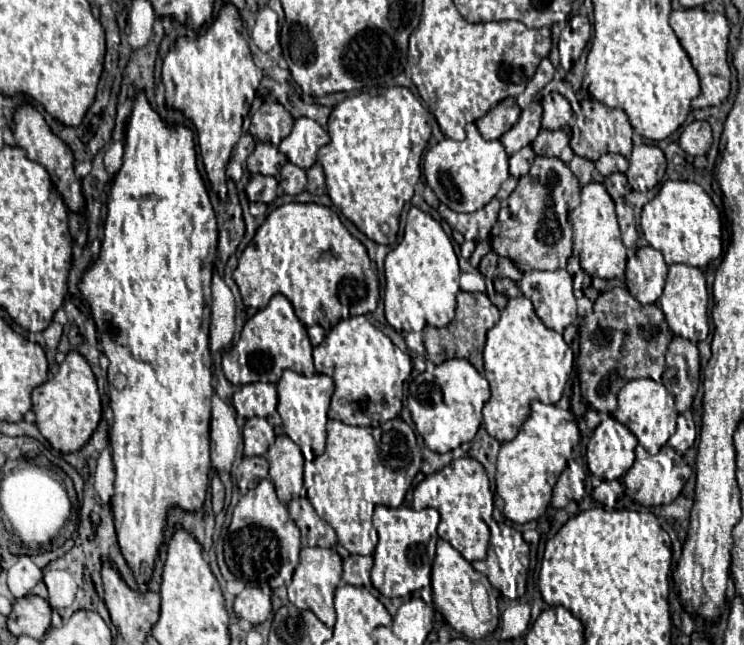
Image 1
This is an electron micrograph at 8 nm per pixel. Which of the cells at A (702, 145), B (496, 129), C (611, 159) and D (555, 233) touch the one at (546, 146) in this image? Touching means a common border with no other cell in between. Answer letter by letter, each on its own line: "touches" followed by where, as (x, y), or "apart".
A: apart
B: apart
C: apart
D: touches (547, 156)

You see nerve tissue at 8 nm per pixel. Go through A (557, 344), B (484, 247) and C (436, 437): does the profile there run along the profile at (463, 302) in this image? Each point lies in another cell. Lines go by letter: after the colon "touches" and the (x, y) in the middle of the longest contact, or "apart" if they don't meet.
A: touches (485, 341)
B: apart
C: touches (462, 358)

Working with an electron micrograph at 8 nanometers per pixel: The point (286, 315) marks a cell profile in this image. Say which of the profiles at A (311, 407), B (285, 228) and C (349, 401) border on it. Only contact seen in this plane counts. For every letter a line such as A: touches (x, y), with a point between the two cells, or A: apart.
A: touches (294, 372)
B: touches (292, 306)
C: touches (313, 359)

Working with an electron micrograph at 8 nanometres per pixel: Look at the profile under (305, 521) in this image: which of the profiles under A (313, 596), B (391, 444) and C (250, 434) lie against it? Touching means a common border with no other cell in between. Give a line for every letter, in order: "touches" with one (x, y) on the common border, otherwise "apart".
A: touches (317, 546)
B: touches (322, 518)
C: apart

